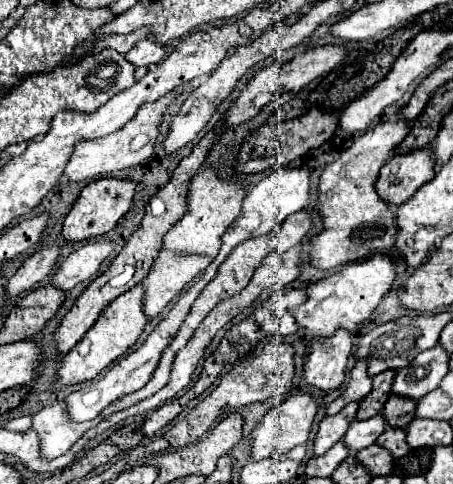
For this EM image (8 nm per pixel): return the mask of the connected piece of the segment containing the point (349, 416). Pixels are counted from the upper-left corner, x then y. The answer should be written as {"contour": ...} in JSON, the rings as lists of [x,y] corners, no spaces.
{"contour":[[[350,403],[340,413],[332,415],[332,417],[324,417],[320,421],[318,433],[314,437],[314,455],[316,457],[324,455],[334,443],[338,443],[344,437],[350,421],[356,417],[356,409],[358,409],[358,403]]]}

